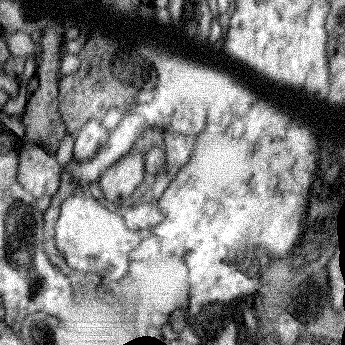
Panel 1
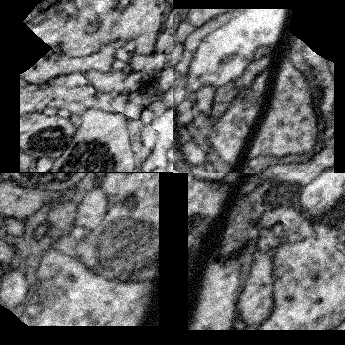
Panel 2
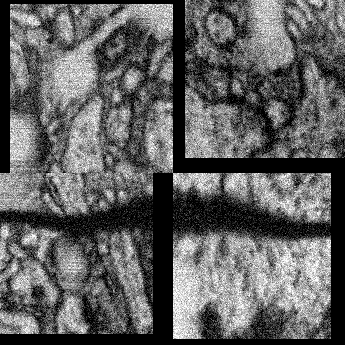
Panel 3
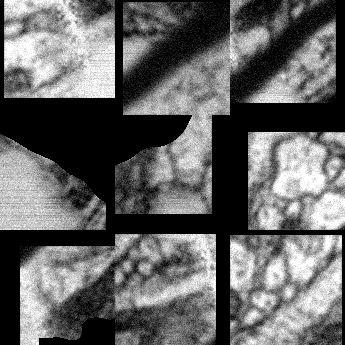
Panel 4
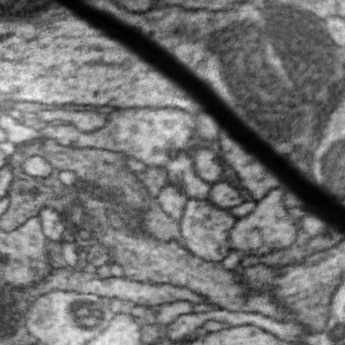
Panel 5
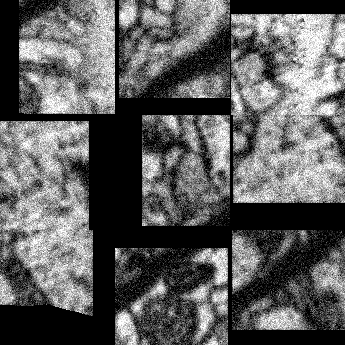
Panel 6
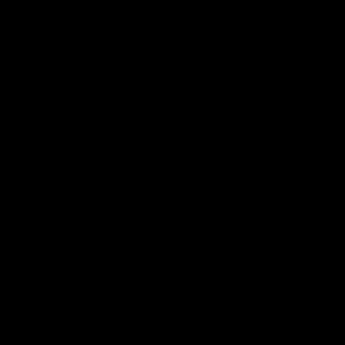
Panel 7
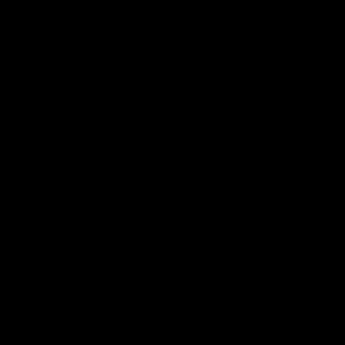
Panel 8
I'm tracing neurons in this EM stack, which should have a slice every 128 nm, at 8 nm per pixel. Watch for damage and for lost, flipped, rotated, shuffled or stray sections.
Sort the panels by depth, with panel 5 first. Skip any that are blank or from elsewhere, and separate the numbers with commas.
5, 4, 1, 3, 6, 2

